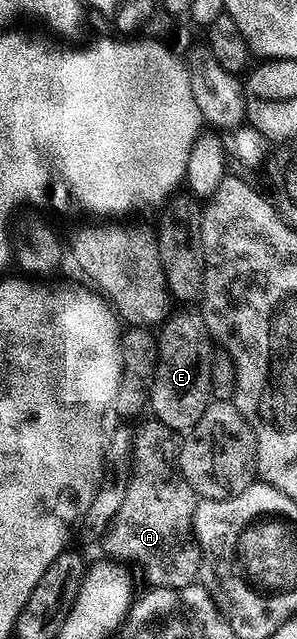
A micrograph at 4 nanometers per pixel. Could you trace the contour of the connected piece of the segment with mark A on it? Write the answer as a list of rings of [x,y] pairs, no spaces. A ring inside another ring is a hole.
[[[148,420],[140,430],[134,431],[135,435],[135,447],[131,449],[131,473],[127,479],[127,491],[125,492],[125,500],[121,500],[121,508],[118,509],[115,519],[112,520],[110,528],[108,528],[106,534],[101,539],[101,545],[108,559],[118,560],[124,564],[132,564],[136,562],[137,565],[143,569],[143,578],[148,583],[148,587],[154,588],[160,586],[161,588],[185,588],[186,586],[196,585],[199,578],[199,569],[201,568],[201,560],[203,554],[199,551],[199,542],[195,538],[195,528],[193,526],[193,516],[195,515],[195,503],[197,501],[197,495],[195,489],[187,483],[182,474],[179,473],[179,467],[177,462],[177,442],[174,442],[174,438],[177,438],[176,431],[171,430],[165,424],[156,422],[154,420]]]

